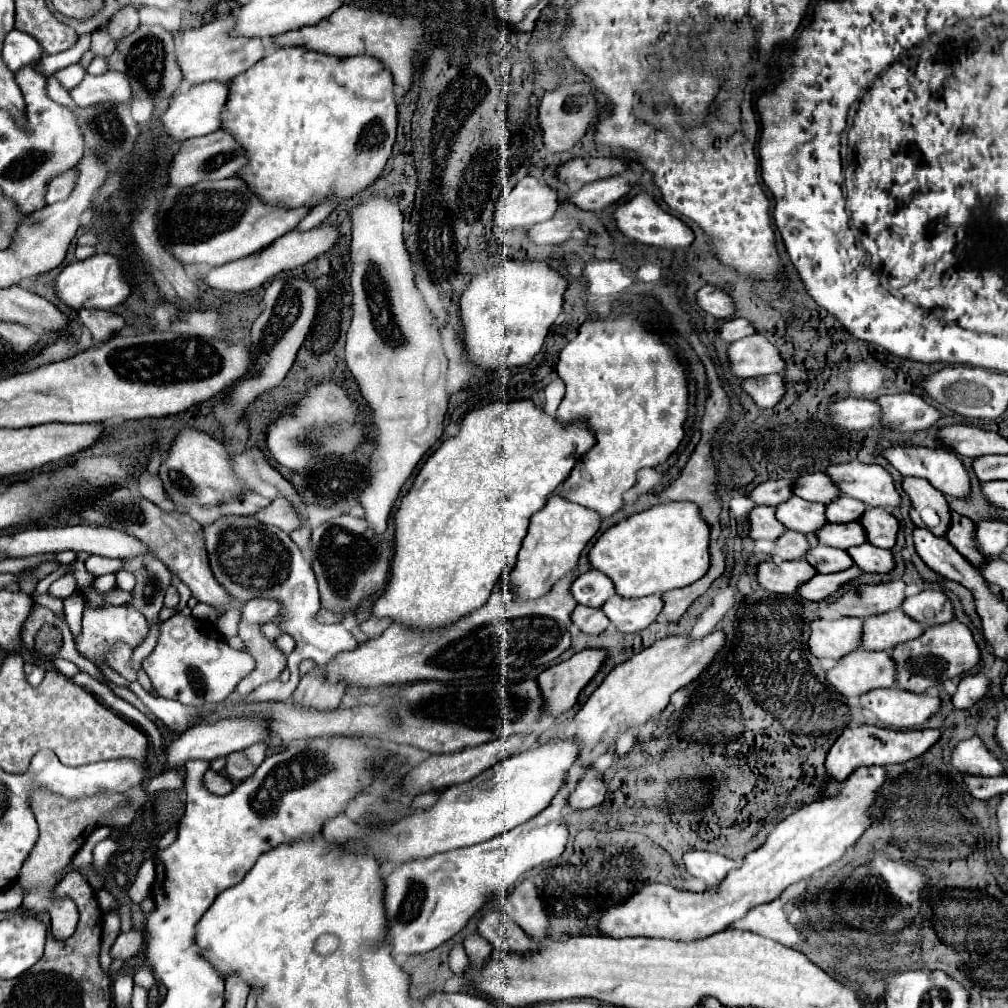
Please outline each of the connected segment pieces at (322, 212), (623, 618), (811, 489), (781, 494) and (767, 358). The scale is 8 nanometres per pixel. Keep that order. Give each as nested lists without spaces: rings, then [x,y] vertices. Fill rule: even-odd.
[[[318,205],[318,207],[314,207],[314,209],[296,225],[296,229],[298,229],[298,231],[308,231],[308,229],[320,225],[320,223],[330,215],[330,211],[332,211],[332,205]]]
[[[648,595],[638,599],[624,599],[624,597],[610,597],[606,605],[602,605],[604,615],[620,633],[638,633],[646,629],[660,613],[662,599],[660,595]]]
[[[810,473],[802,475],[794,481],[794,495],[804,499],[804,501],[814,501],[814,503],[830,503],[834,497],[838,497],[838,487],[830,477],[824,473]]]
[[[786,479],[764,481],[748,493],[748,499],[754,505],[770,505],[770,507],[780,505],[782,501],[786,501],[790,497],[792,497],[792,481],[786,481]]]
[[[750,335],[732,343],[728,347],[728,365],[738,379],[784,371],[784,361],[778,355],[778,349],[764,335]]]

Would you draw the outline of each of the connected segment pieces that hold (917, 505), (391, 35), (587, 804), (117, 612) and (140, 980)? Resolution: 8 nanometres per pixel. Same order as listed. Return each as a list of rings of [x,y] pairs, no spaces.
[[[902,477],[902,489],[910,497],[910,519],[914,525],[930,529],[938,537],[944,537],[950,525],[950,507],[944,495],[926,479],[916,477]]]
[[[344,5],[334,11],[326,21],[306,29],[294,29],[294,33],[282,33],[272,39],[276,49],[280,47],[306,47],[310,51],[336,55],[336,57],[354,57],[354,55],[370,55],[386,65],[392,73],[394,81],[404,89],[410,89],[412,71],[414,71],[414,55],[422,41],[422,25],[414,17],[396,17],[388,13],[380,13],[374,9],[360,9],[354,5]]]
[[[590,771],[584,775],[584,779],[578,783],[576,791],[570,795],[570,809],[590,809],[604,801],[606,797],[606,785],[602,771]]]
[[[122,605],[122,607],[100,607],[100,609],[84,609],[84,617],[82,617],[82,635],[76,643],[78,651],[82,655],[86,655],[94,665],[98,665],[100,661],[104,661],[104,651],[110,649],[110,645],[118,639],[126,641],[130,647],[138,647],[144,637],[148,635],[148,621],[146,617],[128,607],[128,605]]]
[[[147,966],[136,967],[133,972],[133,980],[135,984],[146,990],[151,989],[156,984],[153,973]]]

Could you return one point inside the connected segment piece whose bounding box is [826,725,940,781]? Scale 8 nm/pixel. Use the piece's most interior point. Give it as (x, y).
(867, 745)

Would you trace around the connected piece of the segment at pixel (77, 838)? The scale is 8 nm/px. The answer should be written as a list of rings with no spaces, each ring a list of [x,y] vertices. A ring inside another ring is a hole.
[[[144,785],[132,789],[130,793],[122,793],[122,795],[100,793],[94,797],[80,799],[80,801],[66,801],[64,797],[50,793],[50,791],[34,793],[32,807],[34,807],[36,821],[40,825],[40,839],[18,875],[18,883],[26,889],[24,907],[28,907],[30,911],[48,911],[50,913],[52,935],[56,939],[68,939],[74,933],[76,923],[78,923],[78,909],[70,899],[52,899],[50,897],[50,893],[56,887],[58,873],[66,869],[70,859],[76,855],[76,851],[84,845],[84,841],[96,827],[128,825],[134,819],[134,813],[146,801],[148,801],[148,795],[144,793]],[[124,803],[128,803],[128,805],[124,805]]]

